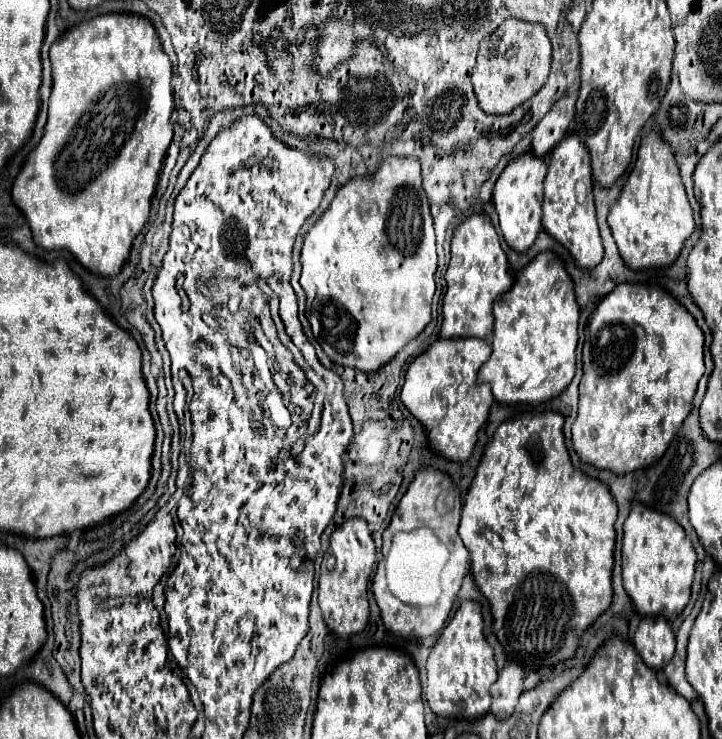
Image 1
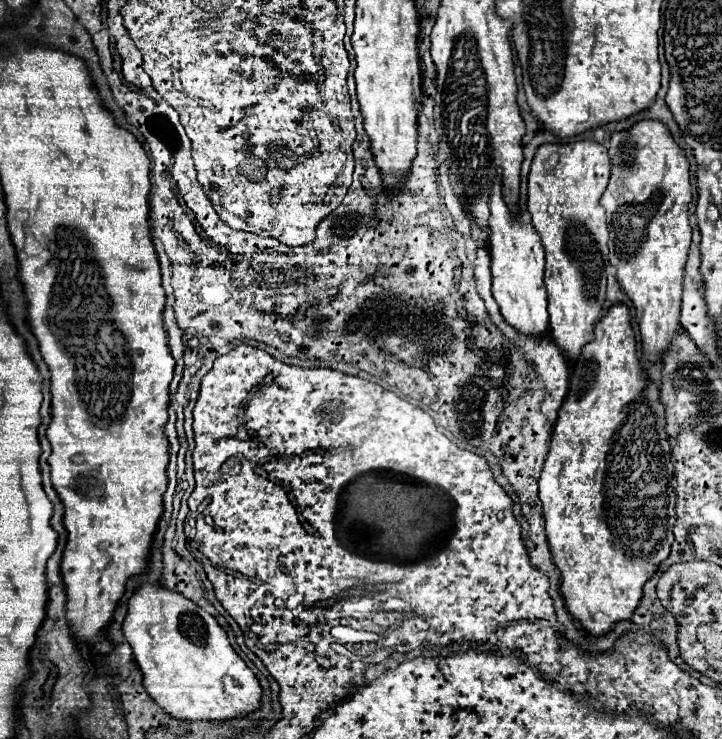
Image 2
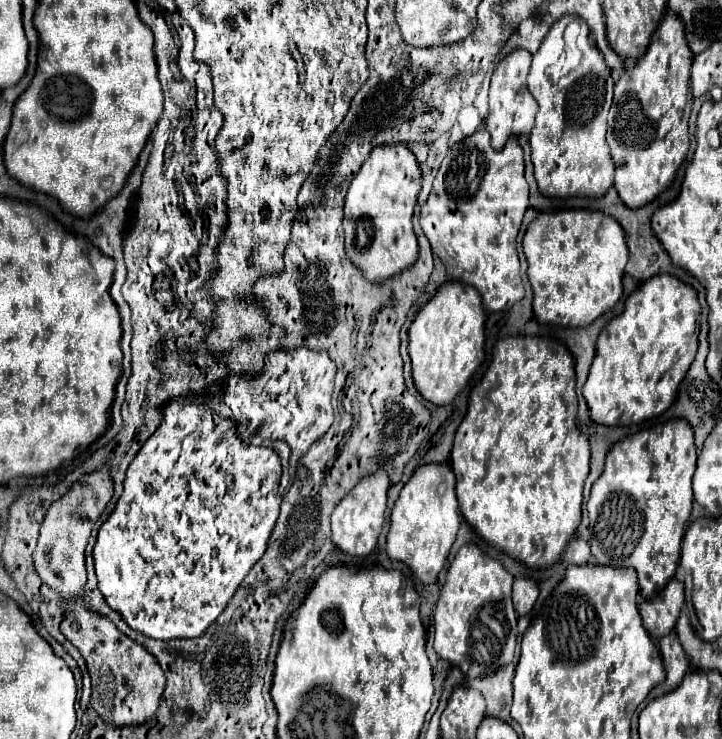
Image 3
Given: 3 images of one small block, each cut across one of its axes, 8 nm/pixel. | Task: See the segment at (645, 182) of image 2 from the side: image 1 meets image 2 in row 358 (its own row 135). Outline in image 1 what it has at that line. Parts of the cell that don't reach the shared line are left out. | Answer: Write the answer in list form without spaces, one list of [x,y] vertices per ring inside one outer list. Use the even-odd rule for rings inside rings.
[[[650,132],[642,138],[638,158],[624,184],[622,194],[608,214],[608,226],[616,240],[622,260],[632,270],[670,266],[684,248],[684,242],[694,232],[696,224],[686,190],[674,160],[674,152],[660,134]]]

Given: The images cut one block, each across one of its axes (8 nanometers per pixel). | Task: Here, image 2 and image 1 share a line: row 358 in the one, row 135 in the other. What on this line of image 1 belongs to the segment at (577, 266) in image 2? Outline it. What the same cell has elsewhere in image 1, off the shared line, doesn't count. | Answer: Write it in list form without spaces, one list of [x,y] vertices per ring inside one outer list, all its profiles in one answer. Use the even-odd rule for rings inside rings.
[[[570,134],[562,140],[562,144],[558,144],[558,148],[554,148],[554,152],[550,152],[546,161],[548,169],[544,180],[542,226],[572,254],[578,268],[592,270],[600,264],[604,248],[596,224],[590,154],[582,140],[578,140],[576,134]]]

